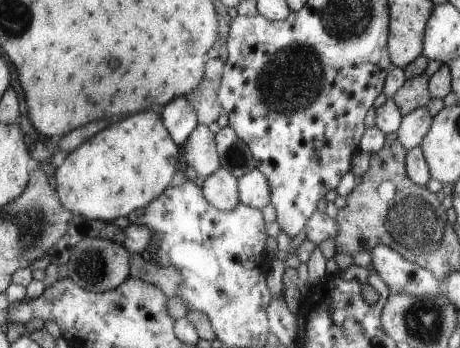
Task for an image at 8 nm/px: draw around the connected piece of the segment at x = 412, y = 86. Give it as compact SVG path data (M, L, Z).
M425 73L406 79L405 85L391 97L403 115L426 107L432 98L428 88L429 76Z

